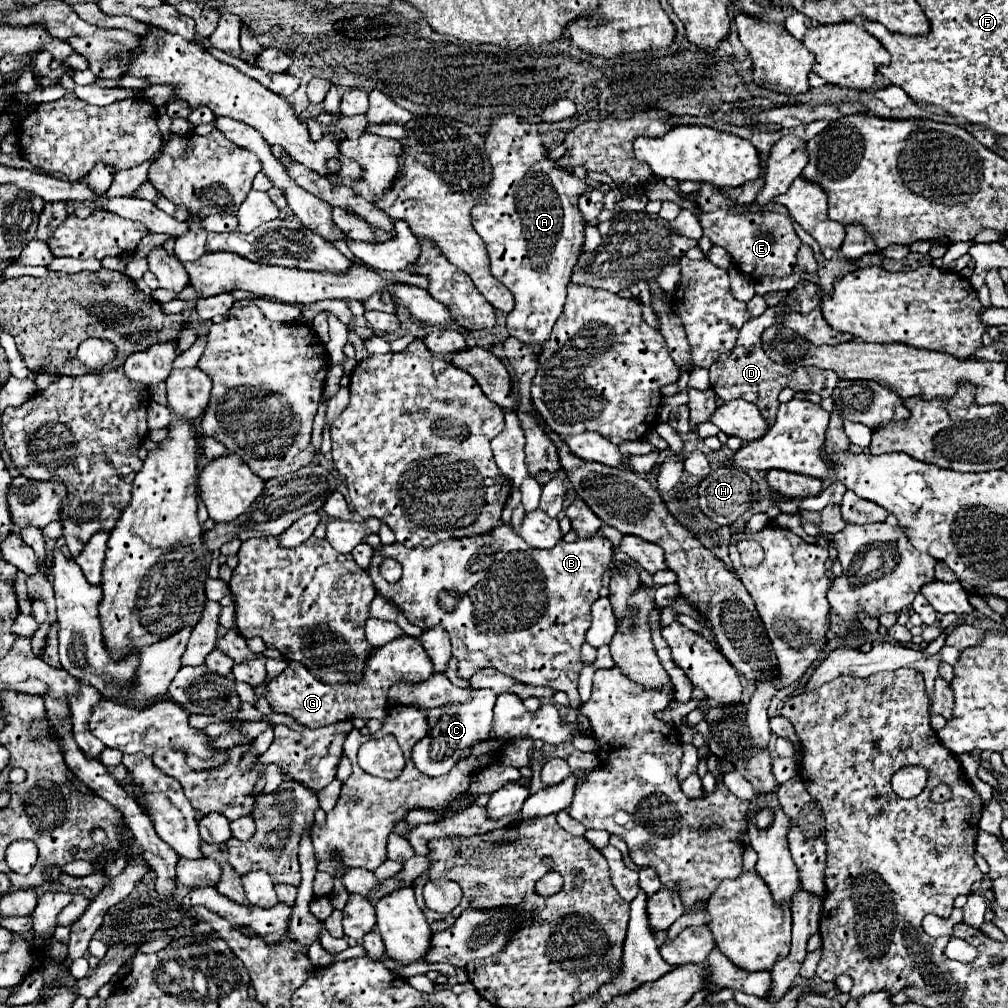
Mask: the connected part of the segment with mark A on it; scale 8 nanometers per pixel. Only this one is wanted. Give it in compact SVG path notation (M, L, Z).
M507 114L495 118L489 136L485 140L487 156L493 166L491 184L487 186L485 196L479 204L471 210L473 226L477 234L487 244L489 260L491 260L491 274L505 284L511 294L515 296L515 308L507 314L507 330L511 336L521 340L523 344L539 350L547 336L551 336L551 328L559 318L563 304L565 304L565 288L569 284L569 276L583 246L583 226L585 220L577 208L577 196L587 192L587 186L577 180L567 170L559 168L555 162L547 160L547 150L541 146L541 138L535 130L535 124Z

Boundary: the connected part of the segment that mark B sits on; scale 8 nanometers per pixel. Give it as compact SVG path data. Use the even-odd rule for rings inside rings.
M503 524L487 534L443 540L431 548L405 548L397 542L389 546L383 544L373 552L367 574L371 576L377 594L395 604L411 624L421 628L443 626L447 630L453 644L453 656L457 658L457 674L461 678L471 678L483 668L495 668L529 686L563 690L569 696L571 708L579 708L577 678L583 666L579 650L585 642L585 632L591 626L591 604L599 598L603 574L611 566L613 544L601 536L579 538L575 542L559 540L551 550L537 550L527 546L509 524ZM385 556L395 558L403 566L403 576L395 584L389 584L379 574L379 564Z

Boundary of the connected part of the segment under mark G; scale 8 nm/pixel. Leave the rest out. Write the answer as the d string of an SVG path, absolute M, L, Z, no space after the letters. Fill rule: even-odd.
M399 636L371 652L367 658L367 668L363 670L363 678L355 684L327 684L315 680L303 664L295 664L293 660L287 668L275 676L267 684L267 700L275 708L275 712L291 714L297 722L305 724L307 728L321 728L323 724L335 724L341 720L353 718L377 718L385 720L389 716L389 700L387 692L395 682L409 682L419 684L433 674L433 664L423 646L413 636Z

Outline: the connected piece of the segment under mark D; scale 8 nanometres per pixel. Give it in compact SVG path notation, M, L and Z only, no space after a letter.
M783 304L771 306L767 308L761 316L747 320L747 324L743 324L743 328L739 330L739 338L735 342L735 348L731 352L731 356L725 362L717 362L709 366L709 376L711 376L711 388L715 390L715 394L723 400L735 400L735 398L743 398L747 402L753 402L759 412L763 412L765 420L775 420L777 414L777 406L779 406L779 392L789 386L795 392L805 390L805 392L815 392L821 398L831 396L835 384L839 382L839 378L835 376L835 372L831 370L819 370L815 366L797 366L797 364L778 364L773 362L761 346L761 332L769 326L781 326L779 324L779 308L783 308Z

